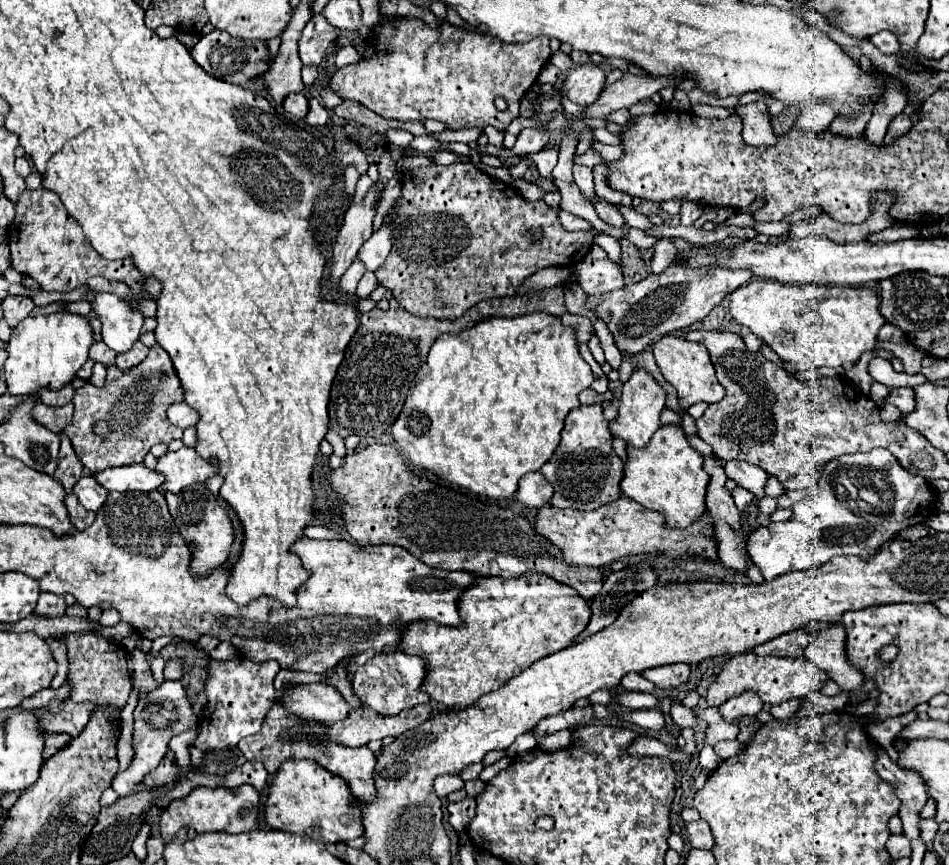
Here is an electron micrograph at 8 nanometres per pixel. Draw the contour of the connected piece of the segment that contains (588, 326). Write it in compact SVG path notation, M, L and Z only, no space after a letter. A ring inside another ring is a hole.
M566 312L566 314L562 316L562 322L564 322L566 326L576 328L578 342L588 342L588 340L592 338L592 334L594 334L594 324L592 324L592 320L586 318L586 316L582 316L582 314L570 314L570 312Z

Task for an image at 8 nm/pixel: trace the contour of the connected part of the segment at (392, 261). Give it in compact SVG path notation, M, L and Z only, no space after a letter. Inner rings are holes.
M452 162L450 166L422 166L422 168L414 168L414 170L406 170L400 174L400 182L402 182L402 194L394 206L394 210L390 212L396 214L392 218L392 250L390 256L386 258L386 262L374 272L380 286L388 288L392 292L392 296L400 302L402 308L406 308L408 312L414 312L414 316L434 316L434 318L458 318L462 316L468 308L472 308L474 304L478 304L480 300L486 298L504 298L504 296L512 296L516 292L516 288L534 272L548 268L548 266L576 266L578 262L584 260L584 256L590 252L590 246L598 234L598 230L580 230L580 232L568 232L560 220L558 220L558 210L550 208L544 200L538 202L528 202L524 200L510 184L500 182L490 178L484 172L478 172L470 162ZM530 230L540 230L542 238L540 240L532 240L530 236L526 236Z

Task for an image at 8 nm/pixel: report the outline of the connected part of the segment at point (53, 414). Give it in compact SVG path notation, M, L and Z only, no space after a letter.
M38 402L34 408L32 408L32 418L42 424L44 428L48 428L50 432L54 434L60 434L72 420L72 404L66 404L62 408L52 408L52 406L46 406L42 402Z

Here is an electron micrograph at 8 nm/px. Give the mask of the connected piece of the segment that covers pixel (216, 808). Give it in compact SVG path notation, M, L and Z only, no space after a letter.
M238 786L234 790L230 788L194 788L186 798L172 802L160 818L162 828L162 840L170 842L180 828L186 828L190 836L202 834L202 832L246 832L256 828L256 816L258 816L258 804L260 794L254 786Z

